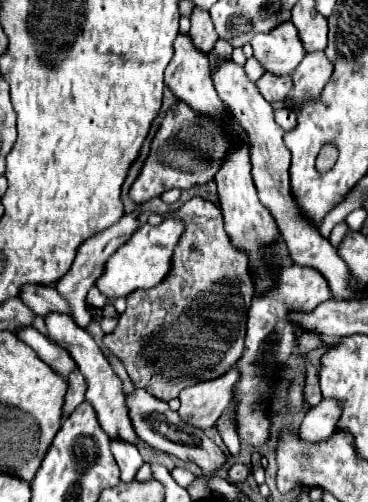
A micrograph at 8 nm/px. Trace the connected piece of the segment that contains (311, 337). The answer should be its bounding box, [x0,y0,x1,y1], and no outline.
[298,333,324,355]

